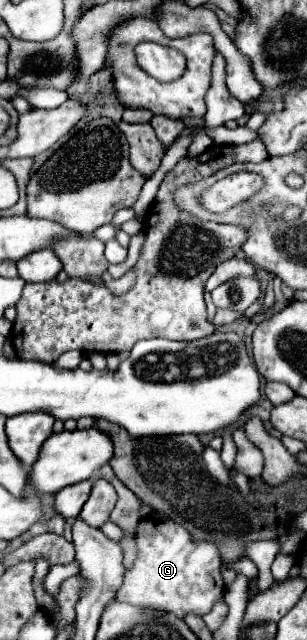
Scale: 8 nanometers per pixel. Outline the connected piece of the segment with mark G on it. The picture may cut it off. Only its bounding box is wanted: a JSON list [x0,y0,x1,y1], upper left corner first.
[116,518,224,618]

